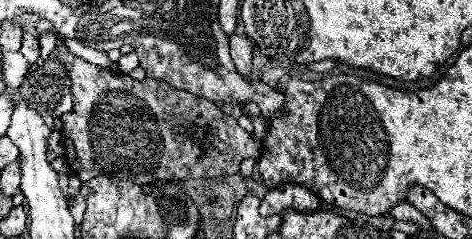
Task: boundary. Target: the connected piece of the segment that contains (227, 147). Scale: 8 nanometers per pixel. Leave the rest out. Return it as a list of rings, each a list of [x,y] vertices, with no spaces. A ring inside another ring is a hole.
[[[58,37],[56,53],[60,53],[68,75],[72,75],[74,97],[72,111],[62,115],[62,139],[66,161],[82,183],[102,173],[132,183],[208,179],[232,175],[244,159],[258,159],[262,155],[262,143],[246,133],[234,117],[222,113],[212,101],[174,89],[160,79],[146,77],[144,81],[134,81],[130,75],[92,65],[60,45],[64,45],[62,37]],[[194,123],[208,129],[210,143],[204,155],[202,149],[194,145],[192,137],[180,131],[180,127]]]

